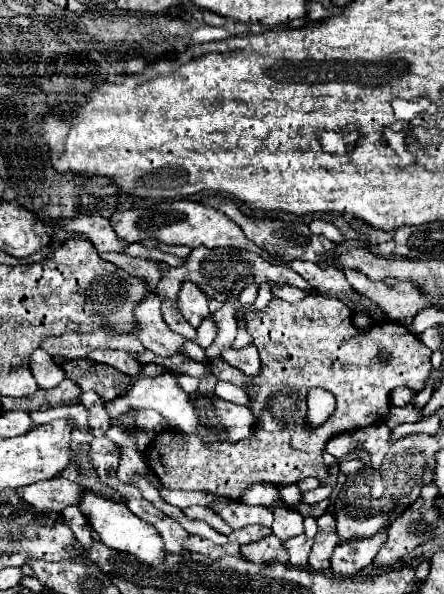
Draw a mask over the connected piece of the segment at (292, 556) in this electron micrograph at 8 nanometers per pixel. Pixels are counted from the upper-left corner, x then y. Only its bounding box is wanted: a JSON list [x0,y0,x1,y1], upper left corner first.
[285,534,313,568]

